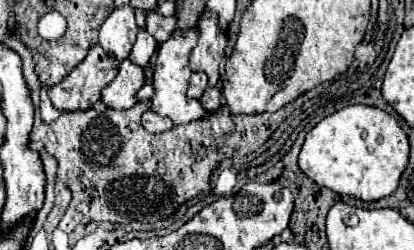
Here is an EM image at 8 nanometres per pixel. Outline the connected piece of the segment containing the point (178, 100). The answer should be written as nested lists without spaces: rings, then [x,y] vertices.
[[[186,30],[180,34],[172,34],[166,42],[162,42],[160,50],[158,50],[158,60],[154,66],[154,96],[152,96],[152,110],[160,116],[170,118],[174,124],[188,124],[194,120],[204,118],[208,112],[202,108],[200,100],[190,100],[184,94],[184,88],[188,88],[188,80],[190,80],[190,68],[188,68],[188,56],[190,50],[194,48],[198,40],[198,32],[194,30]]]

